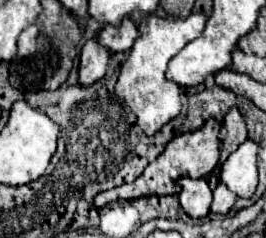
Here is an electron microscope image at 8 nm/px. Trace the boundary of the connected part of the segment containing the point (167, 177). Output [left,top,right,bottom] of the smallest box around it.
[93,119,221,209]

